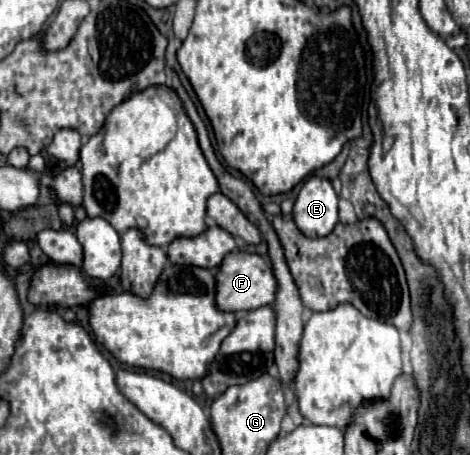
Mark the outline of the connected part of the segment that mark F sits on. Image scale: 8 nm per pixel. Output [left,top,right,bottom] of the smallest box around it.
[216,251,276,313]

